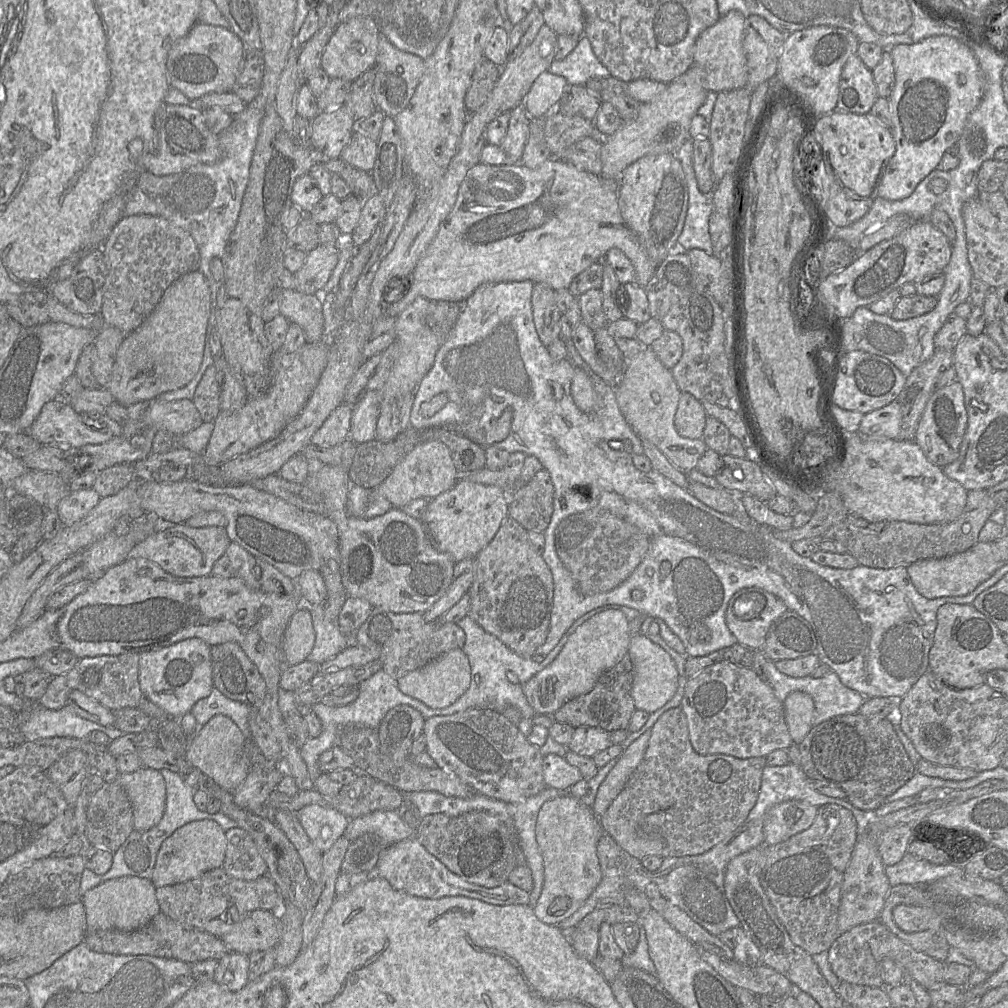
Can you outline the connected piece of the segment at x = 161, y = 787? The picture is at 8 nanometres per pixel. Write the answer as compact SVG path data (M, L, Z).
M142 767L135 772L120 773L116 779L126 791L133 808L133 829L147 831L162 819L166 806L166 785L159 770Z

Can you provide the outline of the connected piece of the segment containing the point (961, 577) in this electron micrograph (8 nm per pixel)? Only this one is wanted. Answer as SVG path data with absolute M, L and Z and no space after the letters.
M978 542L965 552L937 559L917 561L907 568L914 587L927 599L964 596L1002 567L1000 553L993 542Z

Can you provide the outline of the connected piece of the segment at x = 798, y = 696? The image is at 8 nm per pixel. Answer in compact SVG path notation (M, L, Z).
M791 692L783 703L785 720L794 744L799 745L813 727L813 698L804 692Z

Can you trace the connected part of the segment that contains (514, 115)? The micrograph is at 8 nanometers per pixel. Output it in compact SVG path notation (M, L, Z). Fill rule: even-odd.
M522 104L510 111L509 125L499 145L513 162L520 162L529 136L530 117Z

